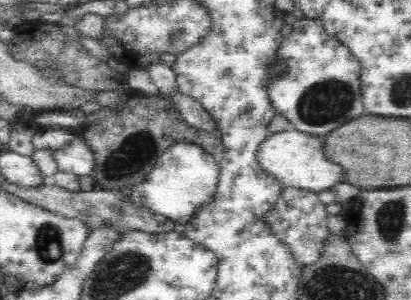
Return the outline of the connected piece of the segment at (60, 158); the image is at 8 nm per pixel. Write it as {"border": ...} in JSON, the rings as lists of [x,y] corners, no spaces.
{"border":[[[77,133],[73,142],[65,148],[54,148],[54,161],[59,172],[68,172],[76,177],[92,173],[93,155],[86,143]]]}

